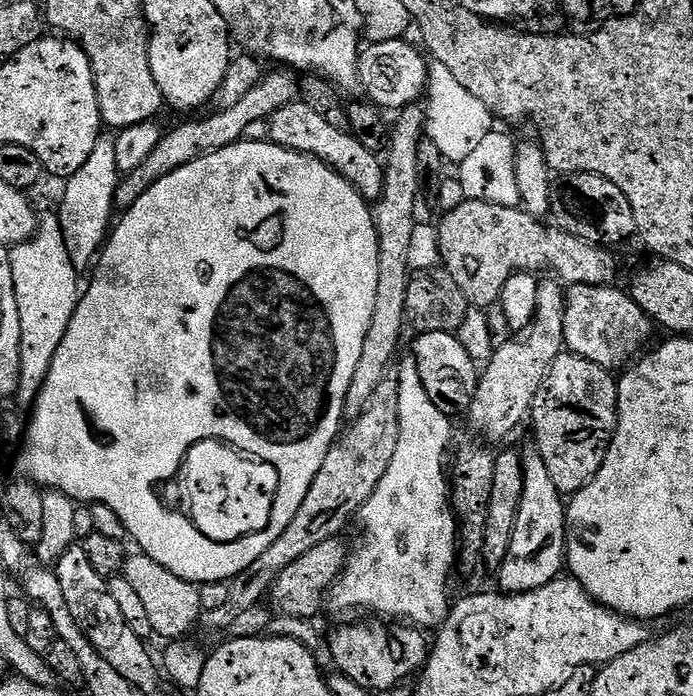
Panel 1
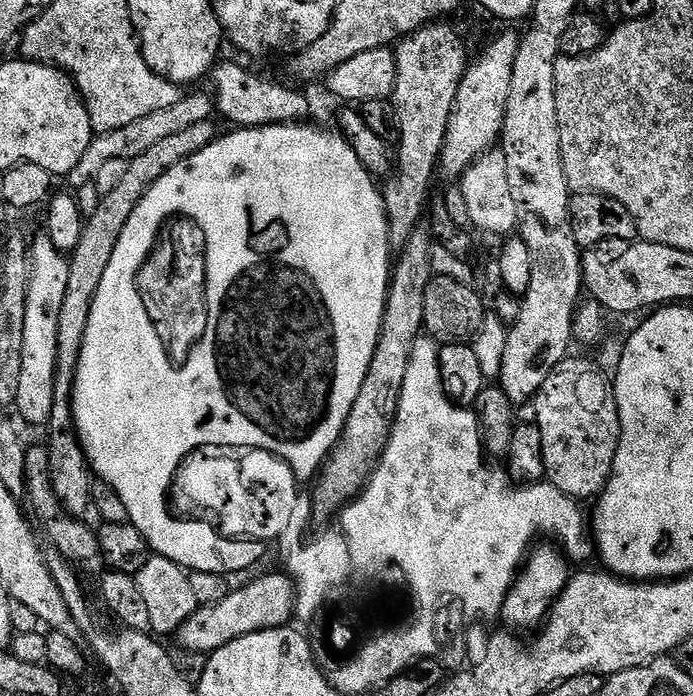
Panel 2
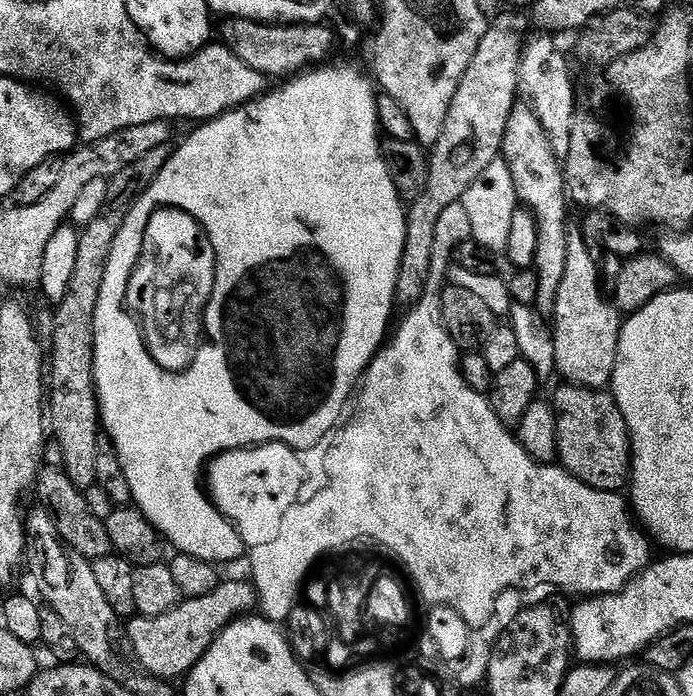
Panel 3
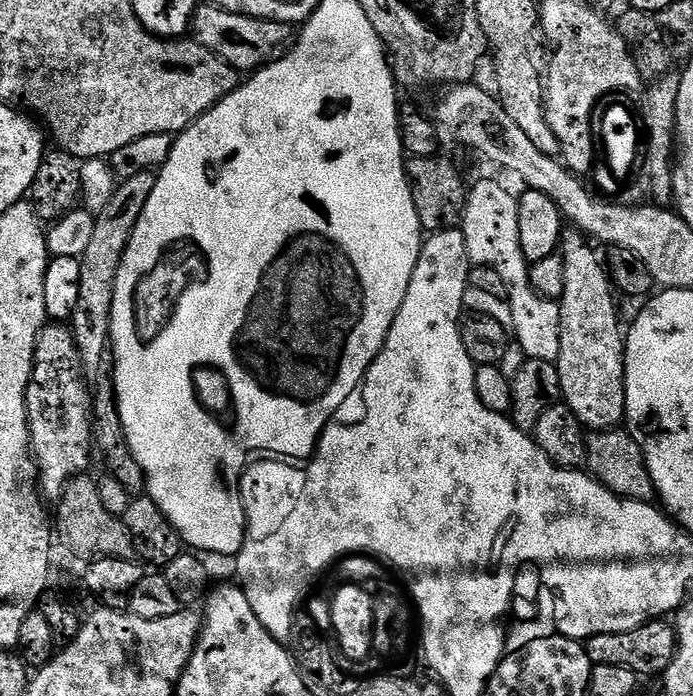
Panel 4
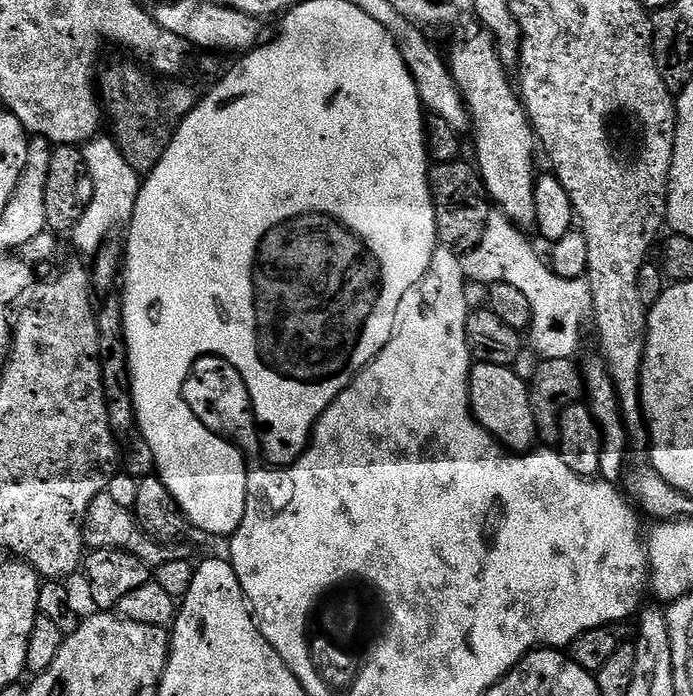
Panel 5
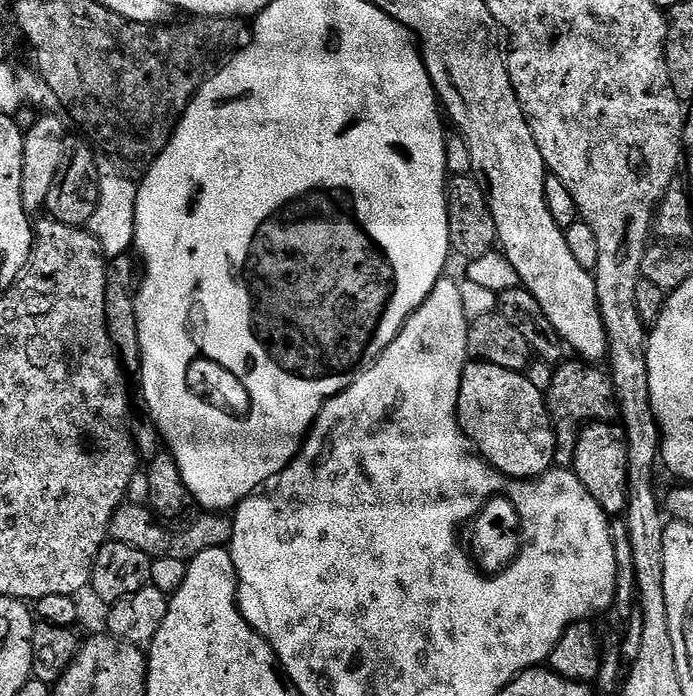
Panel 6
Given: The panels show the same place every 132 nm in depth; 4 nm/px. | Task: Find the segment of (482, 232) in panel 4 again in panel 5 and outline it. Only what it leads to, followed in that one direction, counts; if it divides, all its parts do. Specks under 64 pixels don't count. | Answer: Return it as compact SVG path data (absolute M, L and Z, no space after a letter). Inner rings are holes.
M493 211L488 216L482 242L461 257L464 277L467 281L478 282L482 286L506 283L517 288L530 305L529 347L540 360L572 360L582 340L583 326L589 327L593 323L590 282L587 275L572 280L557 276L545 261L540 261L521 232L523 231L502 212Z

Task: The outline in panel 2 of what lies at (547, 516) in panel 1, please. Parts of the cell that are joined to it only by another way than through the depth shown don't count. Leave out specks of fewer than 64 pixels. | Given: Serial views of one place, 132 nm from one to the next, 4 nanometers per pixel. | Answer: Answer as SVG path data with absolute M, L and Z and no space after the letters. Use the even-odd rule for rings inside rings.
M540 542L527 553L522 567L516 573L509 592L506 594L499 619L503 627L517 633L539 629L552 610L552 603L562 594L570 579L570 561L564 549L552 542Z

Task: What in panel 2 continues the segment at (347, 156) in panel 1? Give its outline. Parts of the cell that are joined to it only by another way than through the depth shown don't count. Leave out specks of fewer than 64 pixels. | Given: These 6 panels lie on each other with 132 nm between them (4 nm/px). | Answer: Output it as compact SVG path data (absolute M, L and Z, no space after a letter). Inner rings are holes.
M221 63L215 69L216 112L224 115L237 129L265 128L271 124L295 124L307 121L312 112L312 104L296 88L287 88L284 84L275 84L272 80L263 80L252 72L247 72L240 64Z

